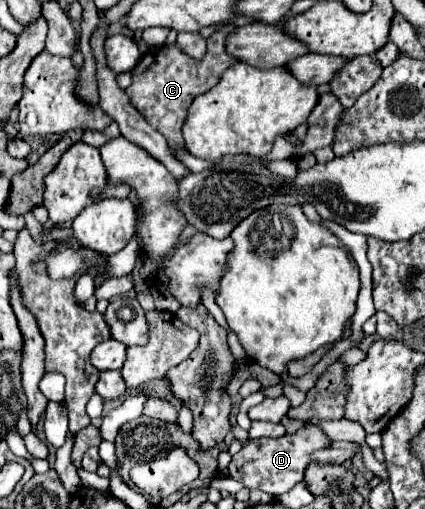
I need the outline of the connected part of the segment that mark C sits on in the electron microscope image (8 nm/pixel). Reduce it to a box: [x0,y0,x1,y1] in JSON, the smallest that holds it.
[126,23,236,151]

